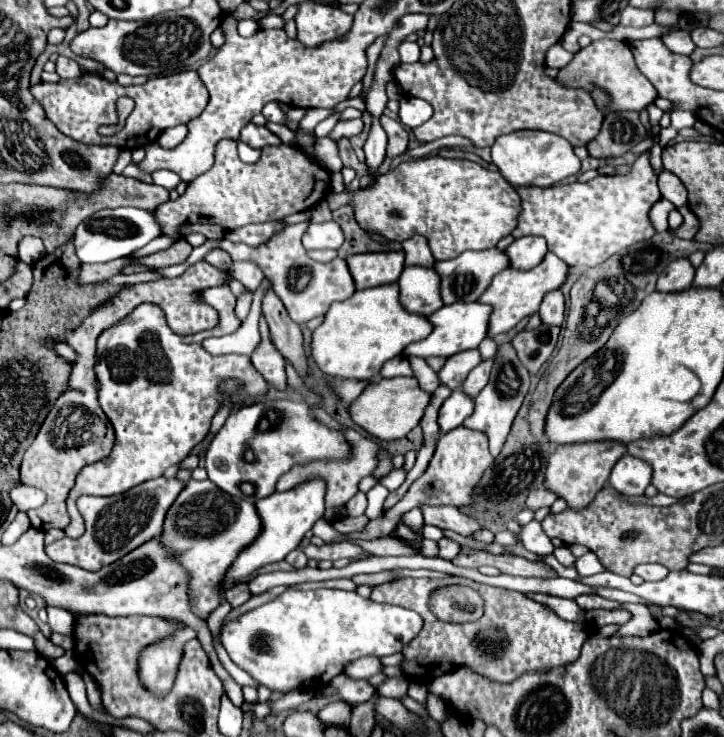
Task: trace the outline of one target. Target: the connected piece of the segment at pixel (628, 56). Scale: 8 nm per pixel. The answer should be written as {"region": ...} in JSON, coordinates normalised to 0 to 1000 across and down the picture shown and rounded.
{"region":[[[820,54],[773,92],[768,109],[785,119],[804,119],[809,125],[818,125],[820,119],[834,122],[843,130],[840,149],[887,149],[909,130],[898,109],[878,92],[870,62],[856,54]]]}

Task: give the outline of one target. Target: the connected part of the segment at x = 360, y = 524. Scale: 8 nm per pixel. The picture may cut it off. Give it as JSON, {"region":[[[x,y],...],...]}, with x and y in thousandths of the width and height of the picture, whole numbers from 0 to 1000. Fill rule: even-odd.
{"region":[[[501,697],[496,701],[478,701],[465,706],[459,710],[459,714],[471,723],[482,725],[501,719],[508,708],[510,704]]]}

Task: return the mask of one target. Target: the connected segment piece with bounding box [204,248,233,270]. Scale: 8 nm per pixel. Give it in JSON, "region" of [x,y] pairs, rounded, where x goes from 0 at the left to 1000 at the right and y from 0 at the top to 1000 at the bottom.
{"region":[[[302,336],[286,345],[282,351],[293,360],[307,360],[309,366],[315,366],[315,364],[318,364],[318,358],[322,355],[320,350],[318,350],[309,339],[304,339]]]}

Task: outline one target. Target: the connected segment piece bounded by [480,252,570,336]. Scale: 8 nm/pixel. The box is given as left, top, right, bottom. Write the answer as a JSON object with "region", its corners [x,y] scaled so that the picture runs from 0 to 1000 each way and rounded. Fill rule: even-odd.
{"region":[[[757,342],[751,347],[751,353],[732,366],[710,366],[710,364],[699,364],[696,369],[691,369],[688,374],[682,374],[677,391],[663,402],[663,410],[669,412],[680,412],[682,423],[677,431],[677,448],[674,456],[691,453],[691,450],[702,450],[704,445],[710,445],[721,431],[735,429],[738,423],[743,423],[743,415],[749,410],[749,404],[762,396],[771,393],[782,374],[785,374],[785,358],[779,358],[771,347],[765,347],[762,342]]]}

